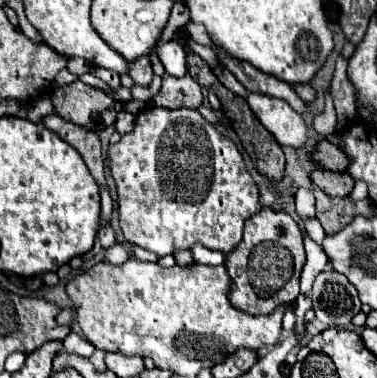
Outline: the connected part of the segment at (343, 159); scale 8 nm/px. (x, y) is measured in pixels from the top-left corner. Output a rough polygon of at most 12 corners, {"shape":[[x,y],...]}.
{"shape":[[321,141],[315,151],[319,167],[345,171],[349,157],[331,141]]}

